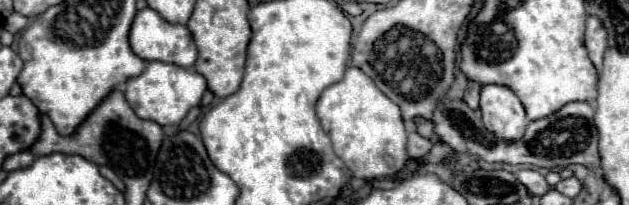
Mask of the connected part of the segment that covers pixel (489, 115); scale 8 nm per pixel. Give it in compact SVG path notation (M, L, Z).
M481 85L483 123L503 139L519 139L527 127L527 117L515 93L503 85Z

